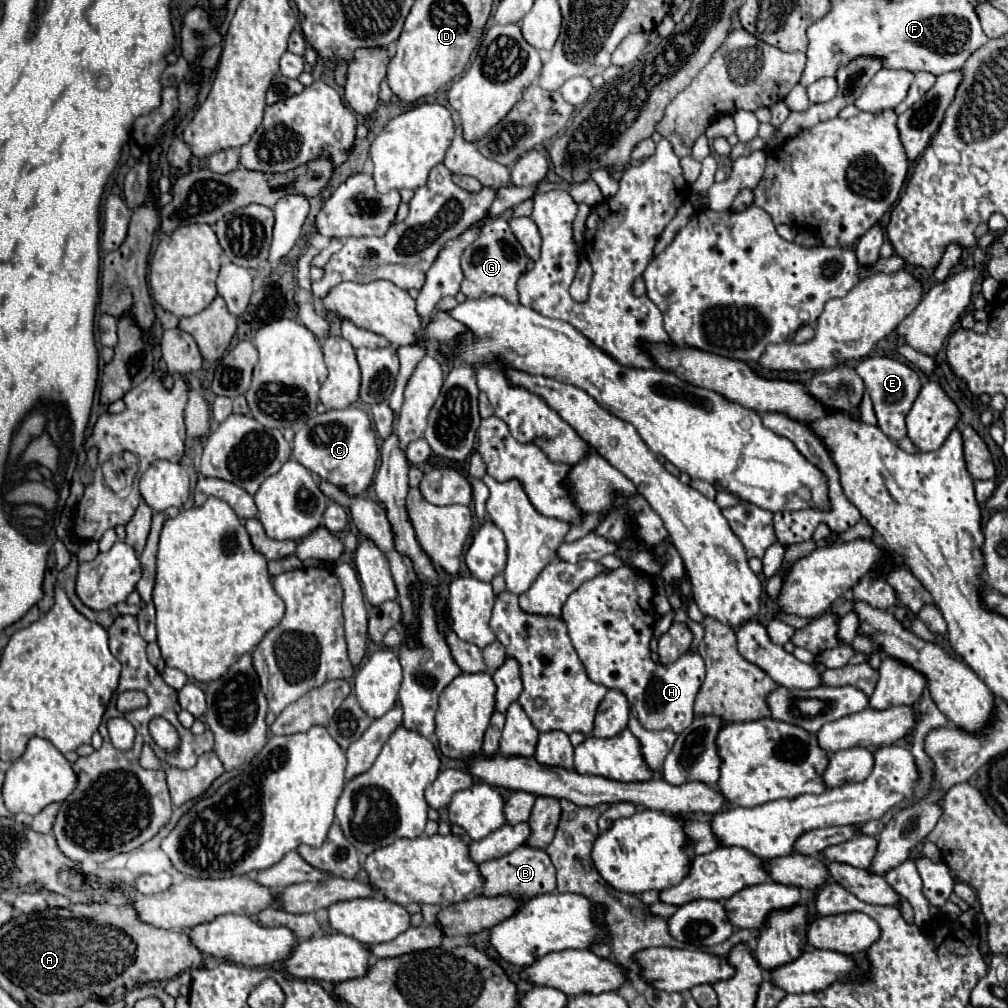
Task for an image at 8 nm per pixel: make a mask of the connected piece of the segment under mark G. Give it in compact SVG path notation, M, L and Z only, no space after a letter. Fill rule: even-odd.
M491 218L479 232L479 236L463 250L461 254L461 268L463 268L463 282L461 292L467 298L487 298L487 296L501 296L507 298L511 304L519 304L517 280L525 272L527 254L519 246L515 234L509 228L505 218Z

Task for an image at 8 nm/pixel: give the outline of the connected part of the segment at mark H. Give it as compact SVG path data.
M627 564L597 574L595 578L583 582L579 590L575 590L567 602L563 604L563 622L567 624L571 642L579 654L579 660L583 662L589 680L603 684L607 688L619 690L629 700L629 730L631 734L641 742L641 754L647 762L647 766L655 774L663 774L663 760L671 752L677 736L689 728L695 720L693 714L693 702L699 692L699 686L705 678L705 664L699 654L683 654L673 664L657 664L651 660L649 642L653 638L653 624L655 624L655 608L653 608L653 596L655 596L655 584L653 578L647 572L635 570Z

